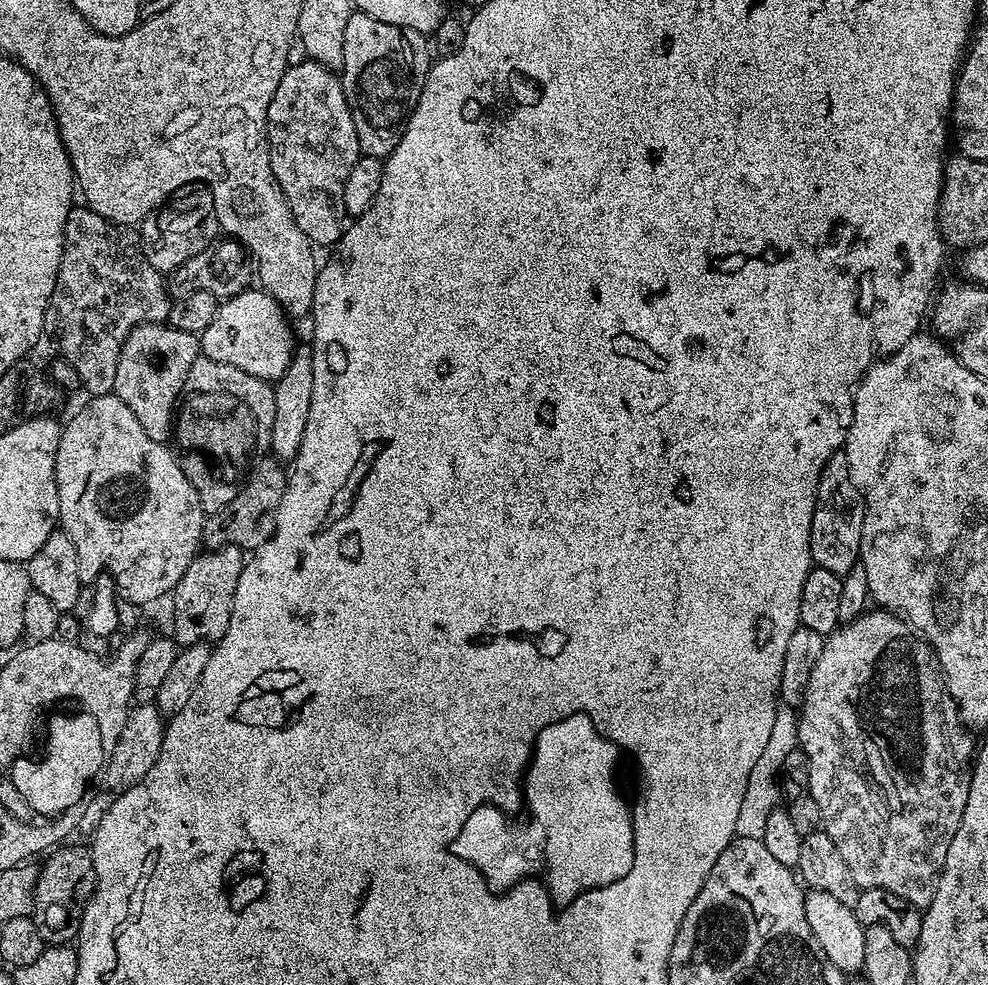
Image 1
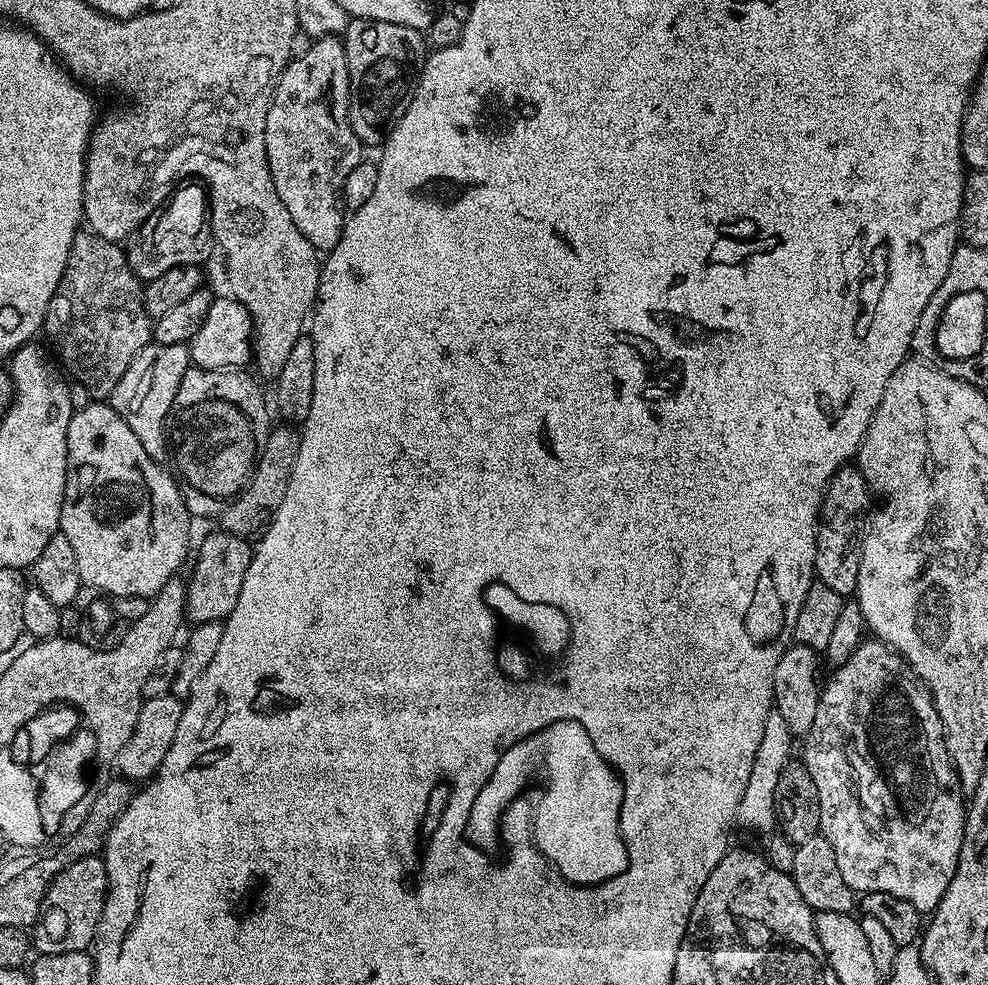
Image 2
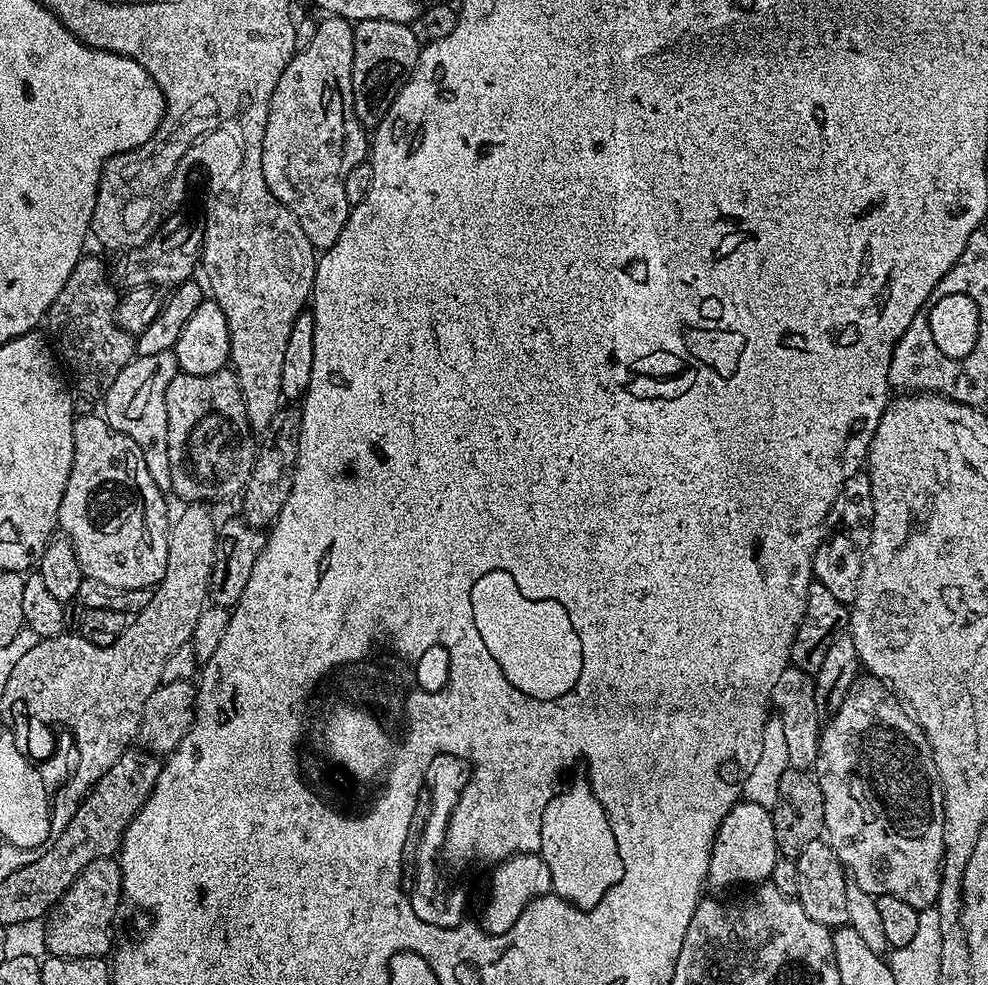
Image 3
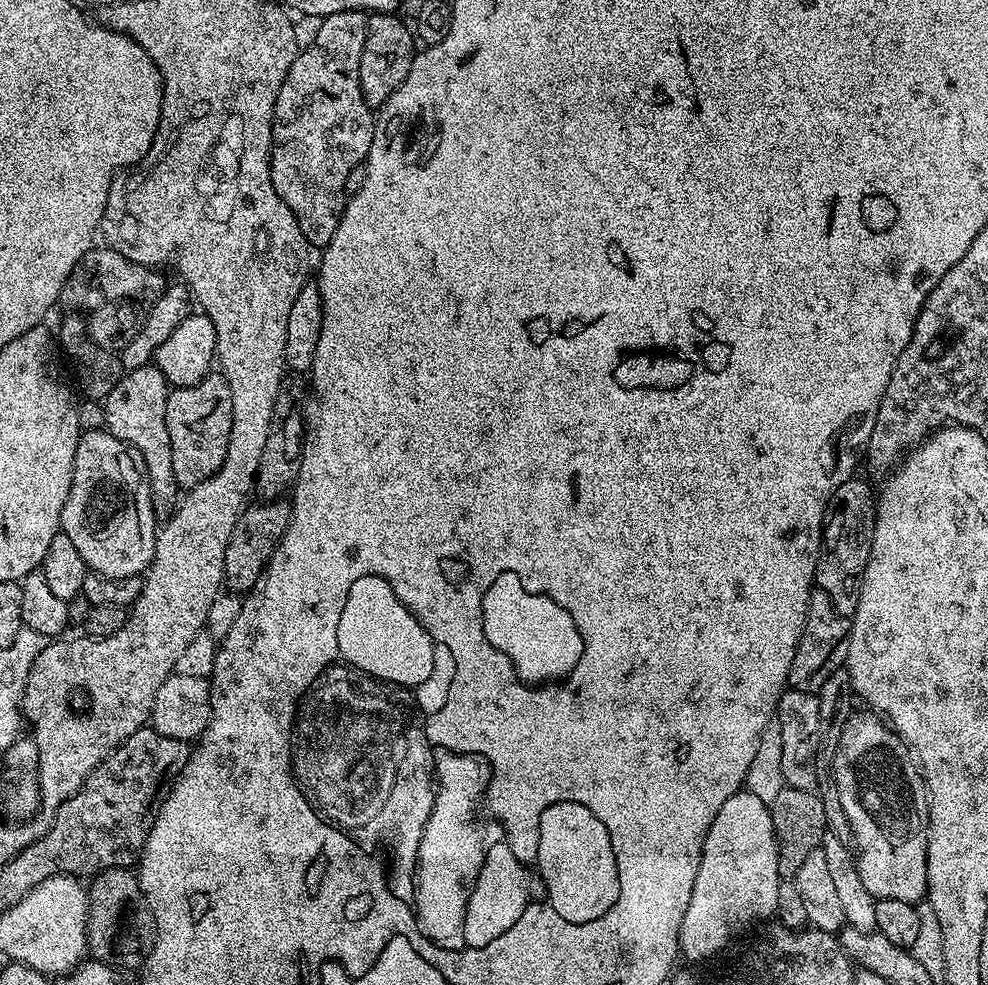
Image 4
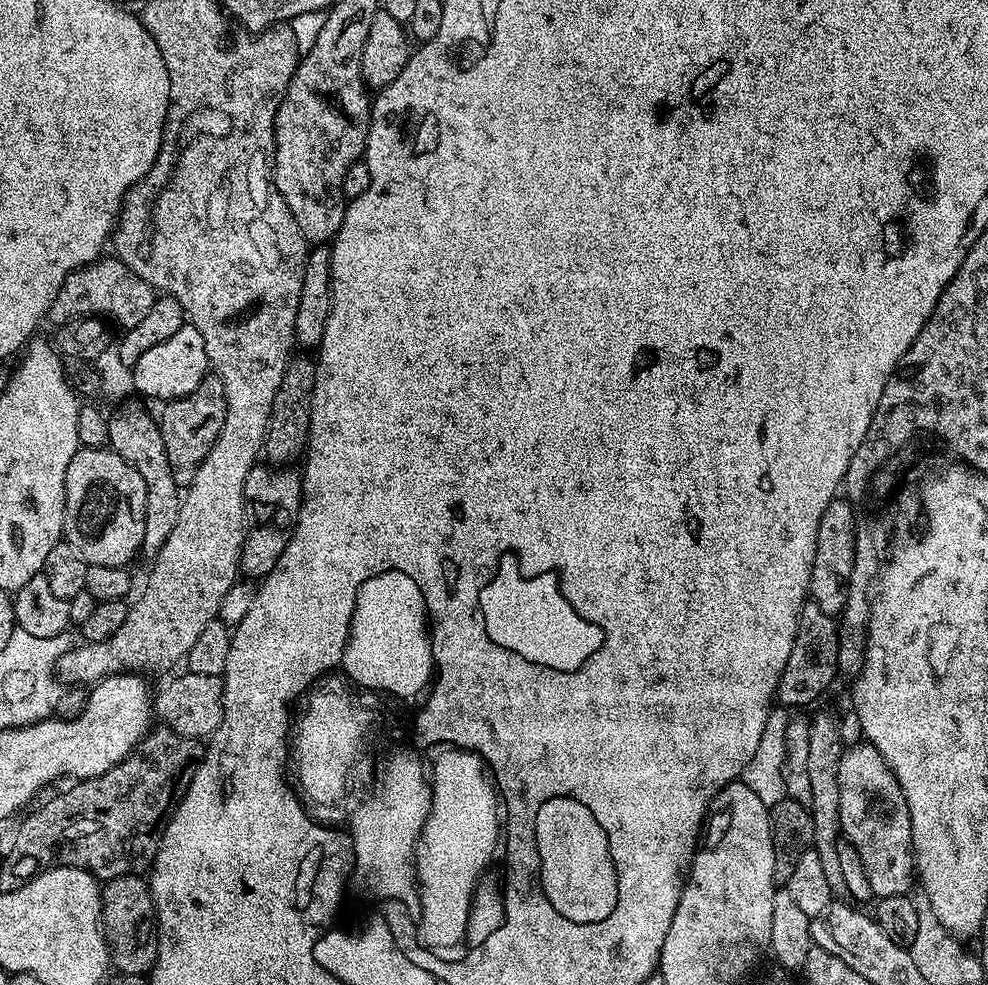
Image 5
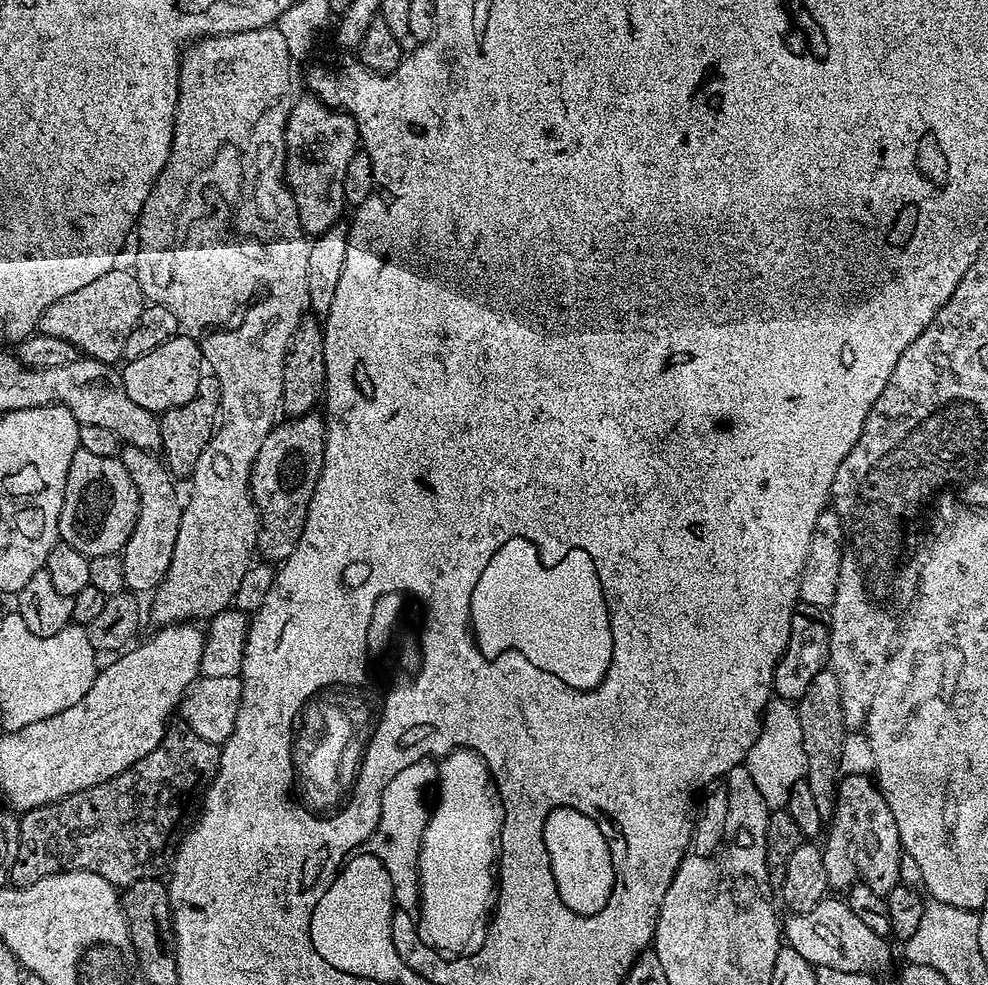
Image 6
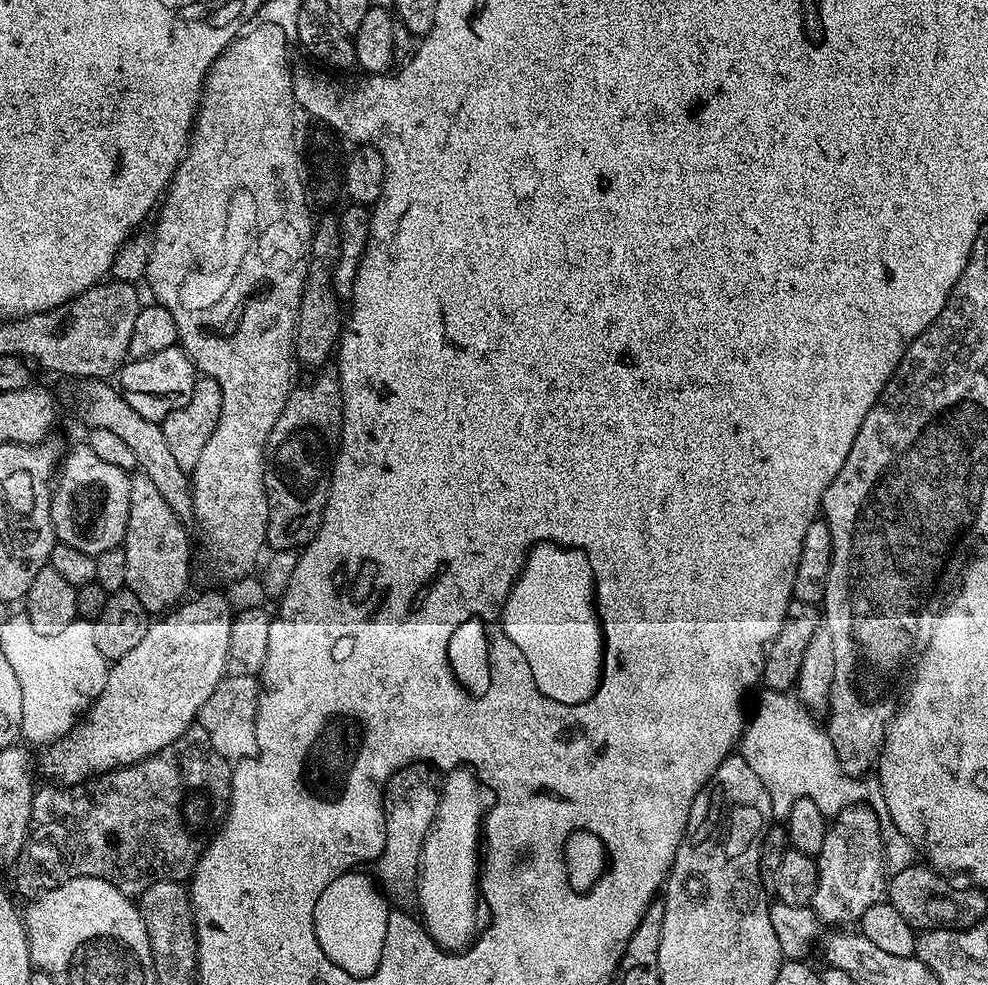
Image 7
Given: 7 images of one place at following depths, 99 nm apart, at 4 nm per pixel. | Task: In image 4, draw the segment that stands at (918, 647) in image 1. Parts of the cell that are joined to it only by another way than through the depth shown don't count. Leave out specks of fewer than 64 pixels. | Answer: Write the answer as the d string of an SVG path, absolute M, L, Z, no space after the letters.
M857 711L848 719L842 730L842 738L838 738L831 783L836 784L836 796L844 811L843 819L850 826L854 837L854 857L858 874L862 874L862 886L866 886L866 890L870 890L870 894L877 900L898 898L898 902L917 905L928 894L928 791L924 785L924 777L910 759L910 752L904 741L875 712L863 711Z

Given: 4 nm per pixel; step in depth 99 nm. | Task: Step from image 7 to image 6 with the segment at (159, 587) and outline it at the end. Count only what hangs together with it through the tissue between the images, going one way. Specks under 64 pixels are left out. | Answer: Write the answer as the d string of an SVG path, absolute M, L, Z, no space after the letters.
M125 447L118 458L126 466L126 474L130 474L138 490L140 503L134 530L122 549L122 570L126 572L126 589L136 594L148 594L159 587L170 568L171 555L178 537L182 496L180 498L176 493L177 481L156 452Z

